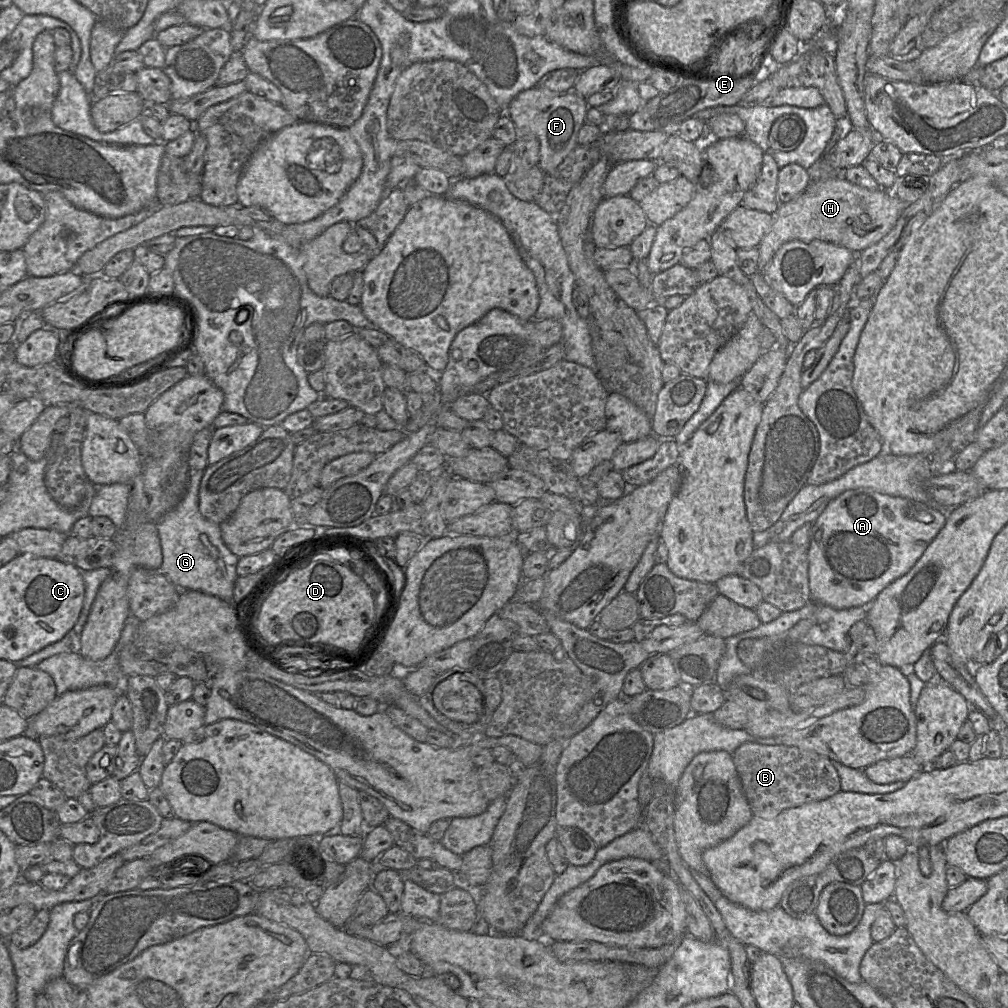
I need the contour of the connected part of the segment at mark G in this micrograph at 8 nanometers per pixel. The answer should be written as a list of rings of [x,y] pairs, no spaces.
[[[190,470],[187,492],[179,504],[157,523],[163,562],[160,573],[177,589],[196,590],[233,602],[239,557],[225,545],[218,524],[207,520],[199,511],[199,488],[204,471]]]

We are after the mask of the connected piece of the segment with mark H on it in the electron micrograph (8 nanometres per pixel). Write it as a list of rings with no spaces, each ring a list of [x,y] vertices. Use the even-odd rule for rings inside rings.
[[[842,176],[810,183],[797,198],[780,204],[770,231],[758,246],[757,272],[762,274],[778,249],[794,240],[821,240],[860,253],[878,242],[894,227],[906,205],[908,204],[900,201],[892,191],[881,188],[869,190],[848,182]]]

